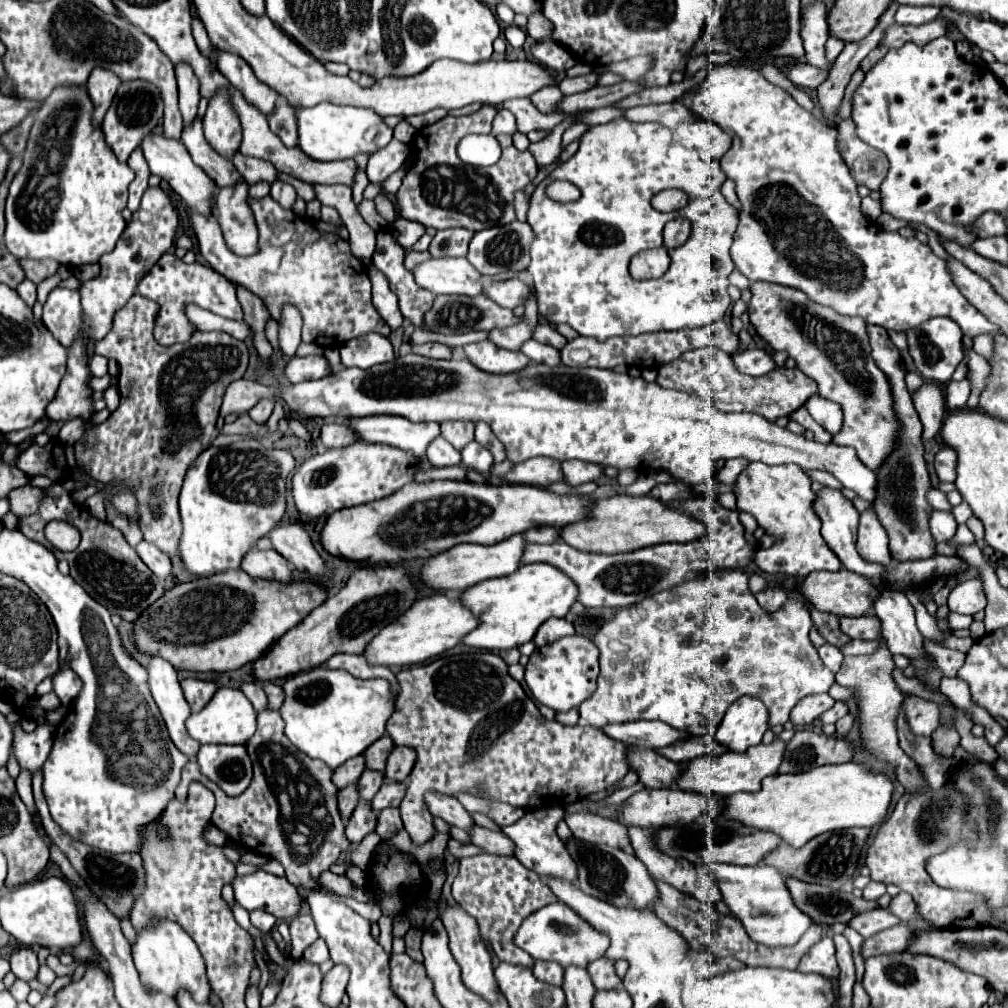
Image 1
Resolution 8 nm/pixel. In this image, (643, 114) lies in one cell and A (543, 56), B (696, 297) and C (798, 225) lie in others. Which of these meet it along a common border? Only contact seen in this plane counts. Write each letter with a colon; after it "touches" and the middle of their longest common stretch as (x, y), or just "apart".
A: apart
B: touches (641, 121)
C: touches (687, 107)

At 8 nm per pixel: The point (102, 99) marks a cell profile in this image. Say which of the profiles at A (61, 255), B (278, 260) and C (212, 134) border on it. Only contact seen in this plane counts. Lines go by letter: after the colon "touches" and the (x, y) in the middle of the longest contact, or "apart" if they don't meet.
A: touches (93, 106)
B: apart
C: apart

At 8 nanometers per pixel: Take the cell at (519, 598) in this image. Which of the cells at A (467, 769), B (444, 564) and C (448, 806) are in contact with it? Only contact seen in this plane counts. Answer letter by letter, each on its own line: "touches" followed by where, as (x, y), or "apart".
A: touches (489, 650)
B: touches (488, 579)
C: apart

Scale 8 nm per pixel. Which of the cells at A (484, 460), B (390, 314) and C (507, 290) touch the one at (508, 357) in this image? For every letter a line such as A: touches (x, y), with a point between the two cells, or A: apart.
A: apart
B: apart
C: apart

